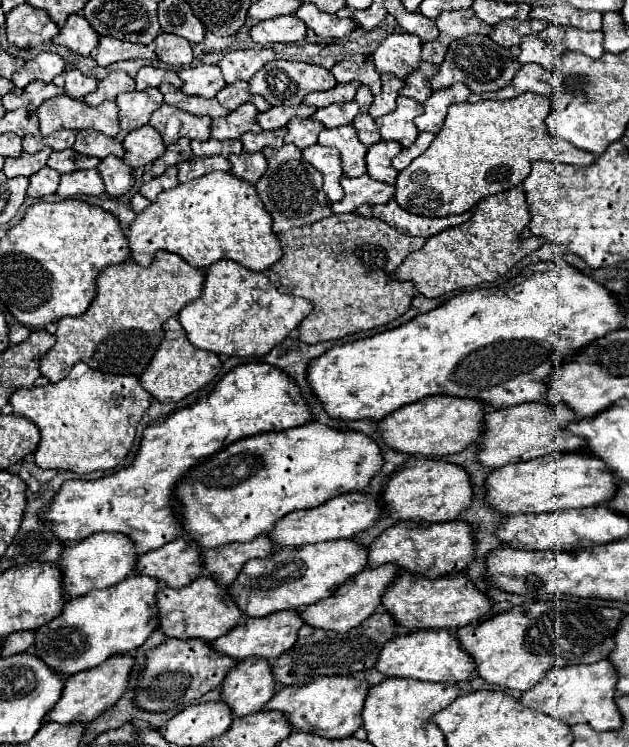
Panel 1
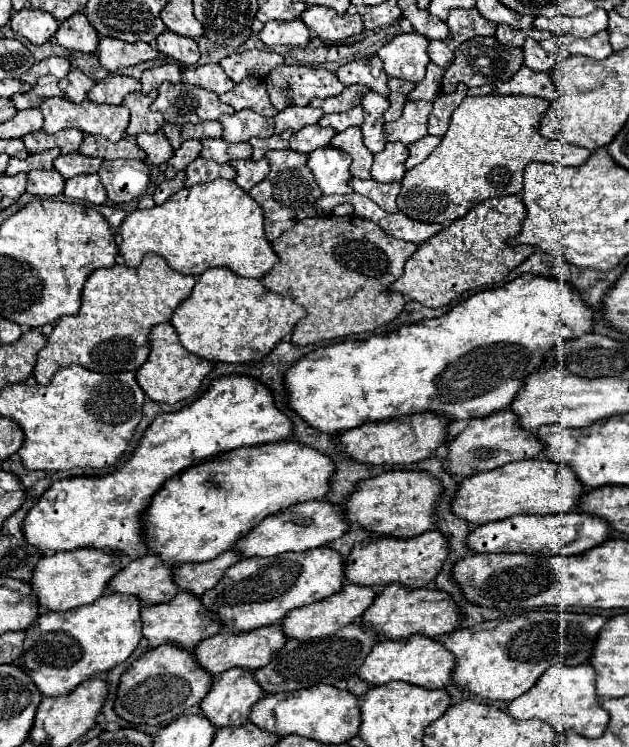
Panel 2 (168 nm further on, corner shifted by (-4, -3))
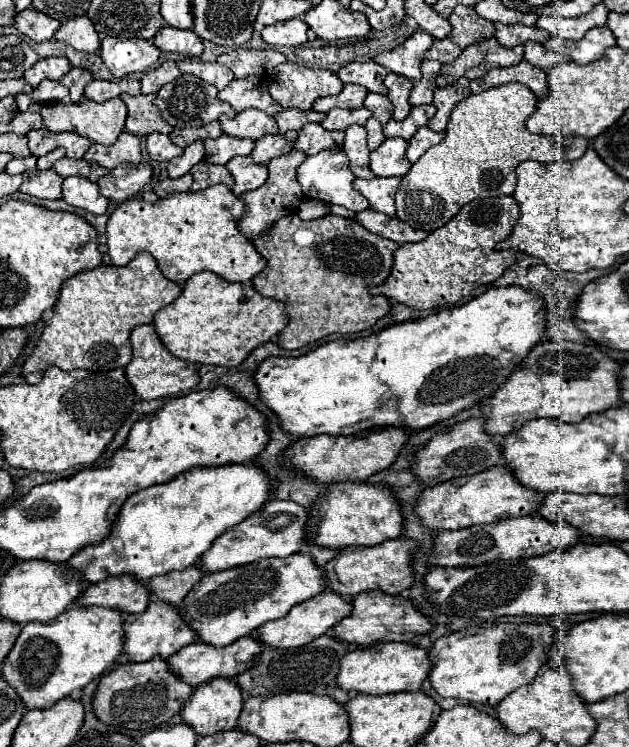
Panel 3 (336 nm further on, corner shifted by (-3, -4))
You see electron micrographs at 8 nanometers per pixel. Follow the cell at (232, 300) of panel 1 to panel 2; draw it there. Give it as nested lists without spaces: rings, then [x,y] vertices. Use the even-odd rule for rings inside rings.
[[[213,267],[199,275],[189,299],[185,299],[175,309],[171,325],[175,327],[181,345],[197,357],[209,361],[225,361],[225,363],[249,363],[249,361],[261,361],[281,339],[291,335],[293,327],[303,317],[305,317],[305,307],[265,289],[265,285],[259,279],[243,279],[231,269]]]

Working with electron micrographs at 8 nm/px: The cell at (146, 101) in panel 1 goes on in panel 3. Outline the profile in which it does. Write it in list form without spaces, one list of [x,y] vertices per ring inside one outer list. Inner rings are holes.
[[[122,94],[120,98],[128,106],[126,130],[130,134],[146,136],[146,134],[152,134],[152,132],[162,132],[162,134],[172,132],[172,126],[168,126],[168,122],[164,122],[160,110],[154,106],[154,94],[150,94],[150,96]]]

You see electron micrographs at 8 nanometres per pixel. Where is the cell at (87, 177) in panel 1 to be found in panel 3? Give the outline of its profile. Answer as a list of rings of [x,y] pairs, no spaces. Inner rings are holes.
[[[70,176],[62,182],[62,198],[66,204],[92,212],[94,216],[104,214],[108,208],[108,198],[100,194],[98,184],[80,176]]]

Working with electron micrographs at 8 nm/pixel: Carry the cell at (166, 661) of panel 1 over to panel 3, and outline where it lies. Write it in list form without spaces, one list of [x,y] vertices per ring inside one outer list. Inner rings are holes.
[[[152,658],[144,664],[120,664],[118,668],[104,674],[92,698],[94,714],[100,722],[120,726],[128,730],[150,730],[168,722],[180,712],[184,702],[190,698],[192,686],[182,682],[166,668],[166,660]]]

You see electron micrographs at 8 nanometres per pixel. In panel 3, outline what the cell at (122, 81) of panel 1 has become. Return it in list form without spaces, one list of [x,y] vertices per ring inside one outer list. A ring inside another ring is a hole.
[[[94,80],[86,86],[84,96],[90,100],[96,100],[96,102],[106,102],[114,96],[120,96],[122,92],[126,92],[126,80],[112,80],[112,82]]]

